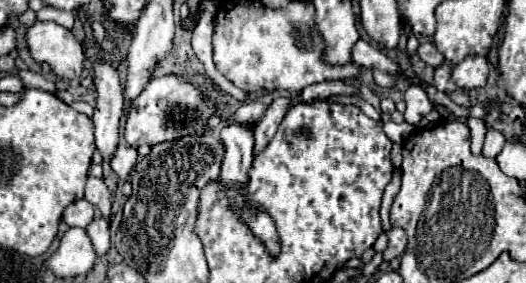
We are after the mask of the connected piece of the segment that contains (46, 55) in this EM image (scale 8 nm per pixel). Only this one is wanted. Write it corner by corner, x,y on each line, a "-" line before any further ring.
37,21
27,31
27,43
33,59
49,63
57,77
71,81
83,73
83,47
69,29
53,21

